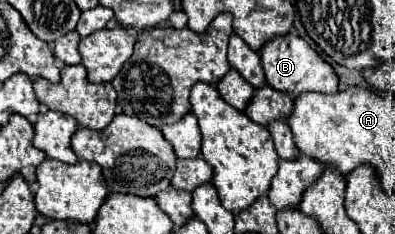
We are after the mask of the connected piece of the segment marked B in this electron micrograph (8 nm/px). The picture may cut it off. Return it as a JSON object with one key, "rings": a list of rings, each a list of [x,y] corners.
{"rings":[[[287,34],[269,40],[261,50],[261,64],[265,70],[265,80],[273,90],[287,92],[291,98],[297,98],[303,92],[321,92],[335,94],[339,92],[339,80],[333,68],[299,36]]]}

